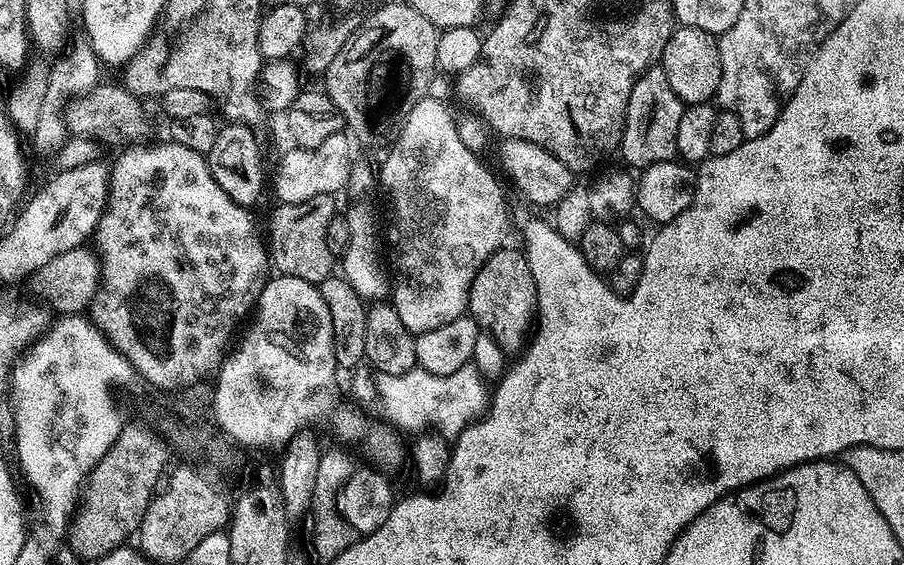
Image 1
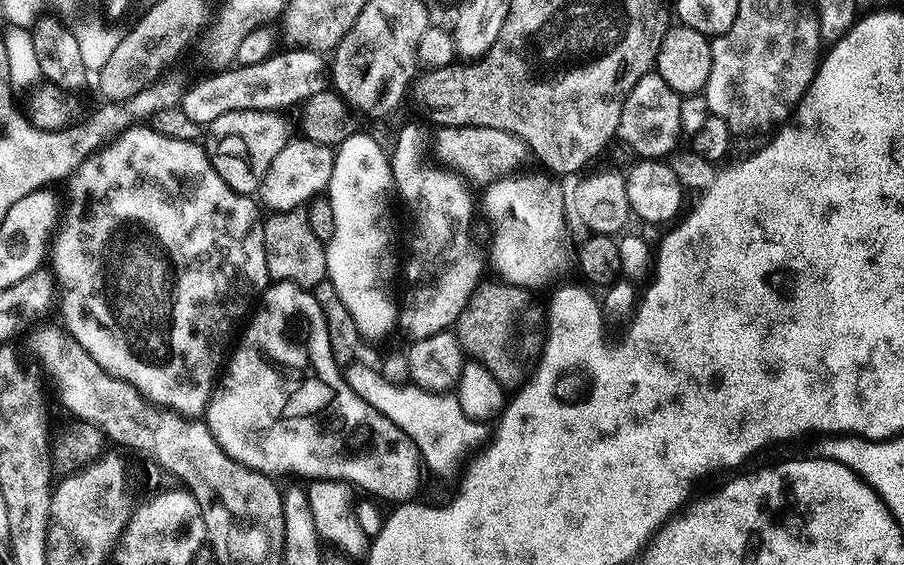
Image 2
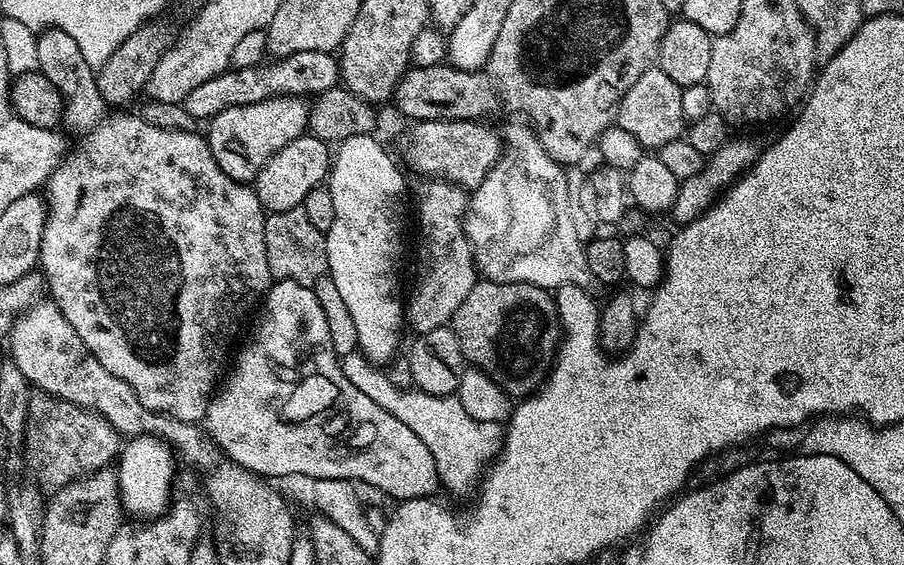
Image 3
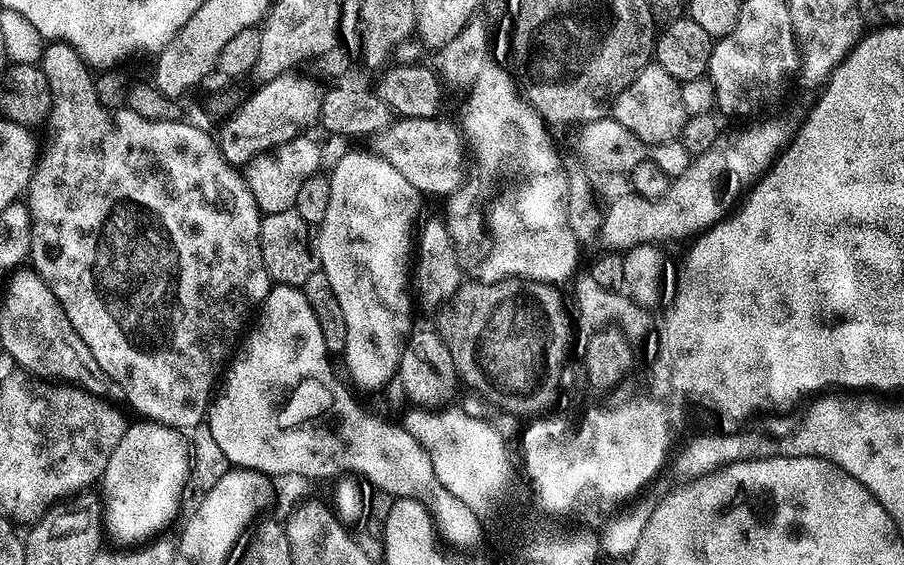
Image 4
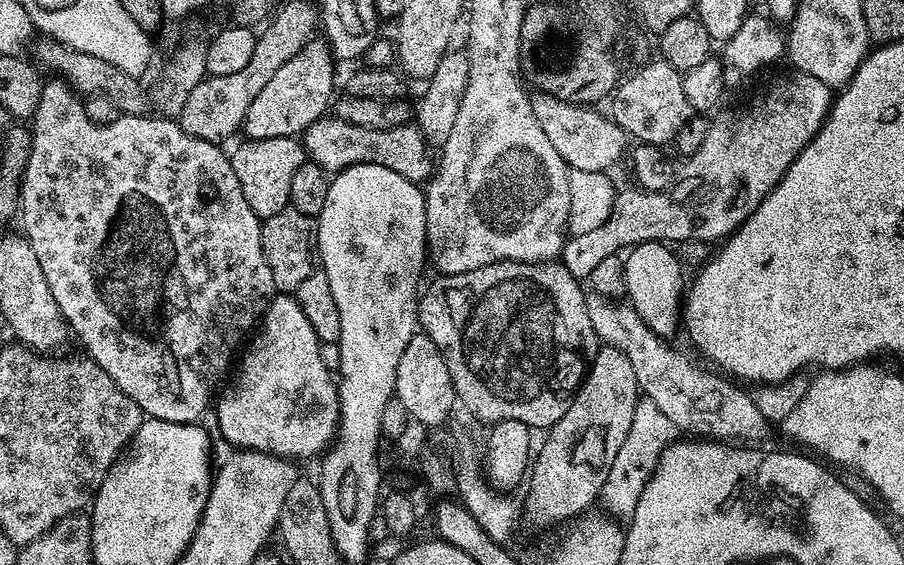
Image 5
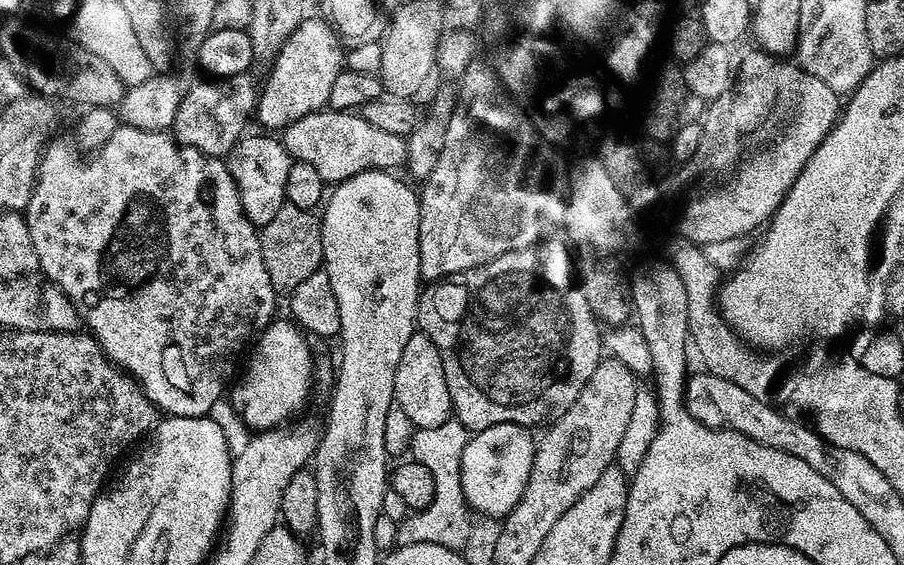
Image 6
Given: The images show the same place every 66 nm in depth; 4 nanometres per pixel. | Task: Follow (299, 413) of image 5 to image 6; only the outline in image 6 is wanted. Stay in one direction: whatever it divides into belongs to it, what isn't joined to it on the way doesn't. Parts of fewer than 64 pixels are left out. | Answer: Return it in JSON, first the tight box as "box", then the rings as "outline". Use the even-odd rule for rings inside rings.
{"box":[231,319,312,430],"outline":[[[273,319],[272,323],[255,337],[247,353],[248,365],[231,385],[232,408],[240,420],[252,430],[267,430],[287,425],[288,420],[308,400],[312,388],[312,352],[305,333],[291,319]]]}

